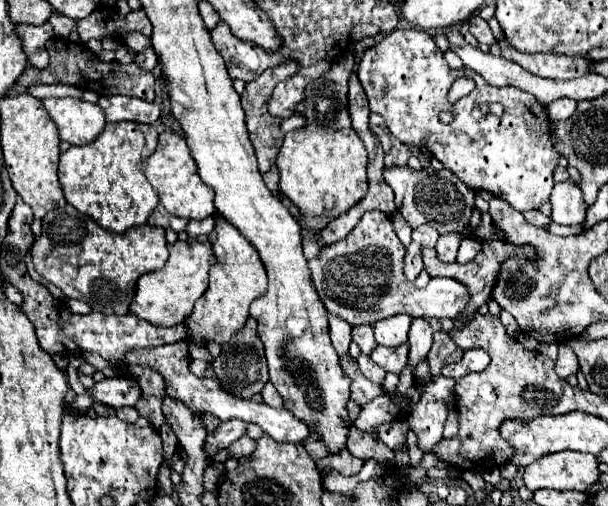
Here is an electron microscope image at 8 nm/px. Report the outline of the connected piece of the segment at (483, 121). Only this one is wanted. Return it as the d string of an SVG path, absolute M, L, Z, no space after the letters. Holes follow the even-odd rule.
M398 28L386 34L382 40L376 40L372 48L368 48L358 64L358 78L360 84L370 100L370 110L380 114L386 120L390 132L408 146L426 146L434 158L438 158L444 168L454 172L468 188L472 190L488 190L494 196L506 200L518 212L538 210L540 204L548 202L550 192L554 188L552 172L558 166L560 154L554 150L550 140L550 124L546 108L528 92L520 88L496 88L490 86L484 78L470 70L452 70L446 60L444 52L434 44L432 34L418 30L418 28ZM458 76L470 76L476 82L474 92L466 94L458 102L448 102L448 90ZM498 102L504 106L504 116L498 118L490 114L490 104ZM442 110L452 110L454 120L452 124L442 124L438 114Z

